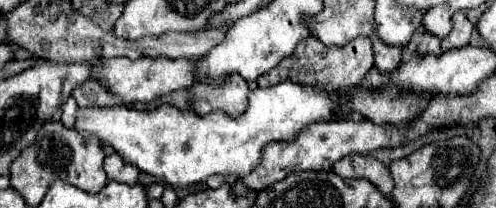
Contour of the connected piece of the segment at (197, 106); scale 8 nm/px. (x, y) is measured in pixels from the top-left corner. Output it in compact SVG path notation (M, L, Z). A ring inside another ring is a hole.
M229 75L221 83L195 83L189 89L189 101L193 111L199 115L207 115L211 111L241 115L247 109L247 95L249 87L241 75Z

